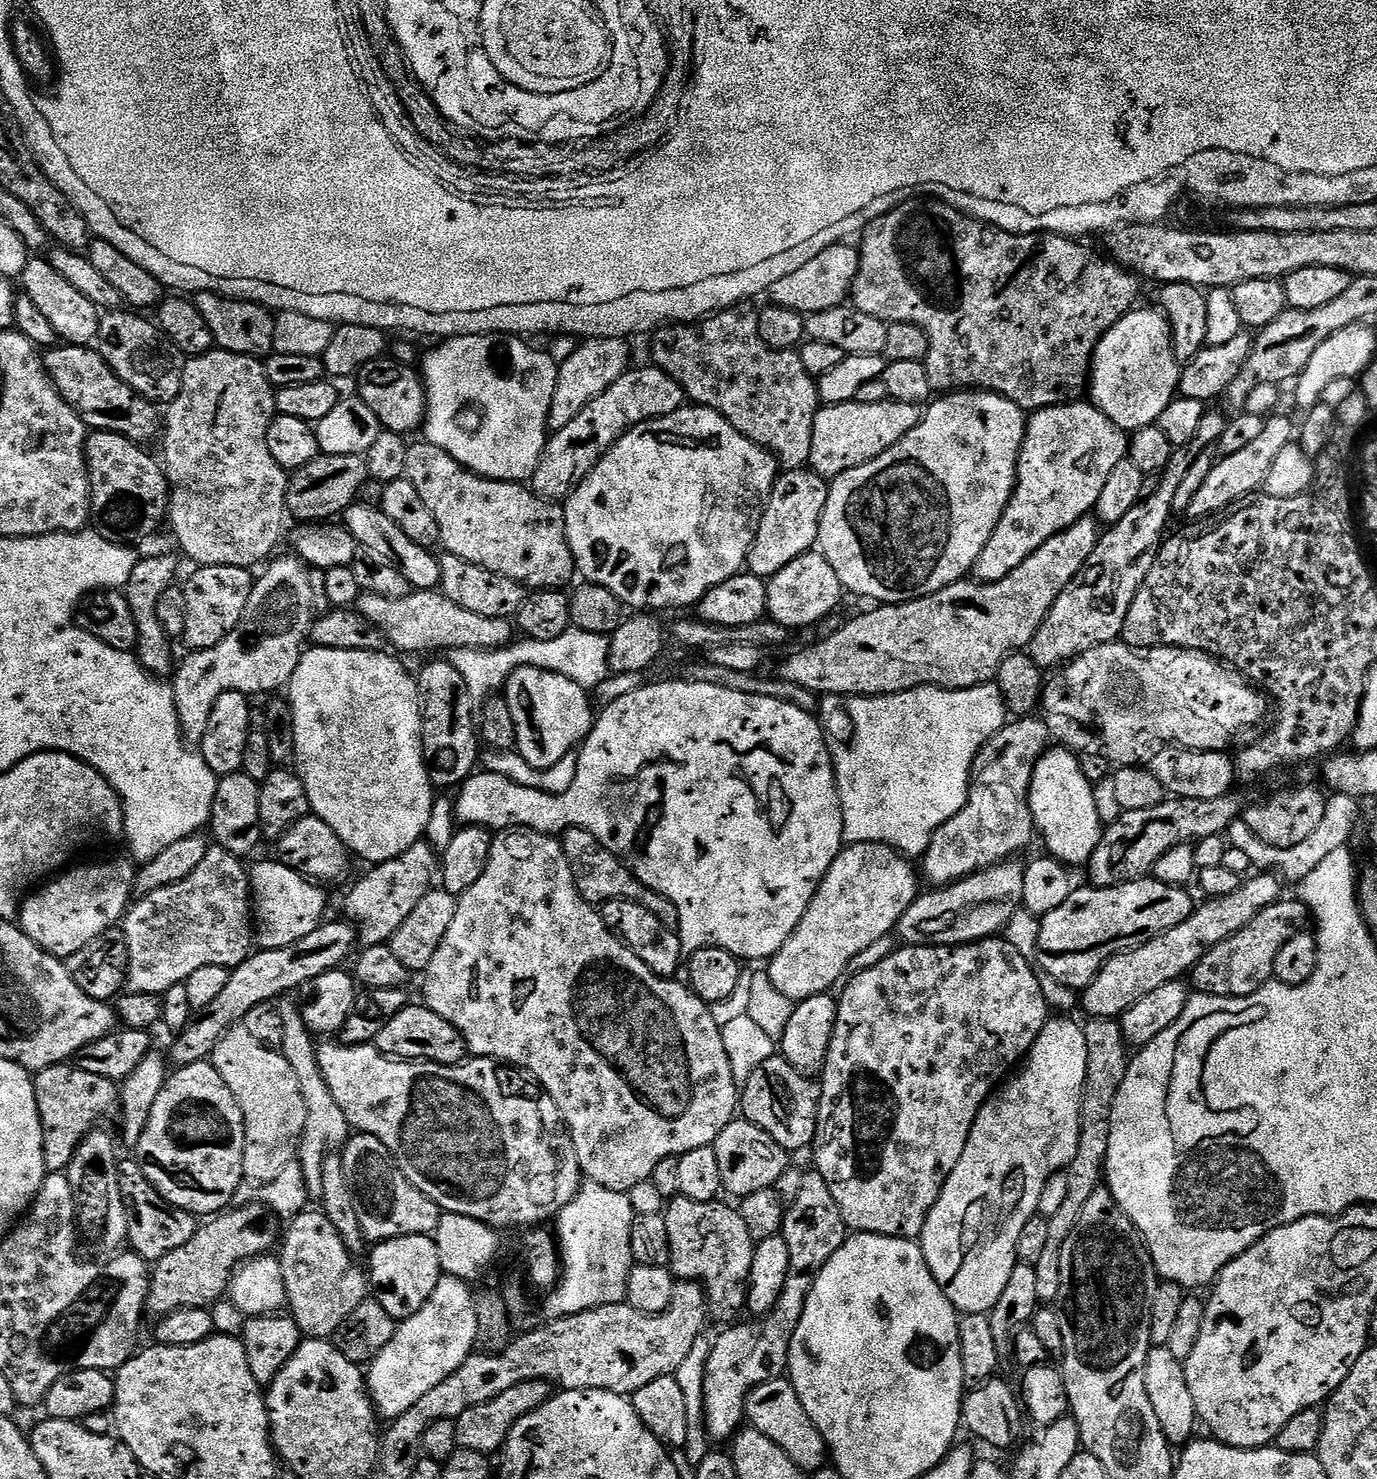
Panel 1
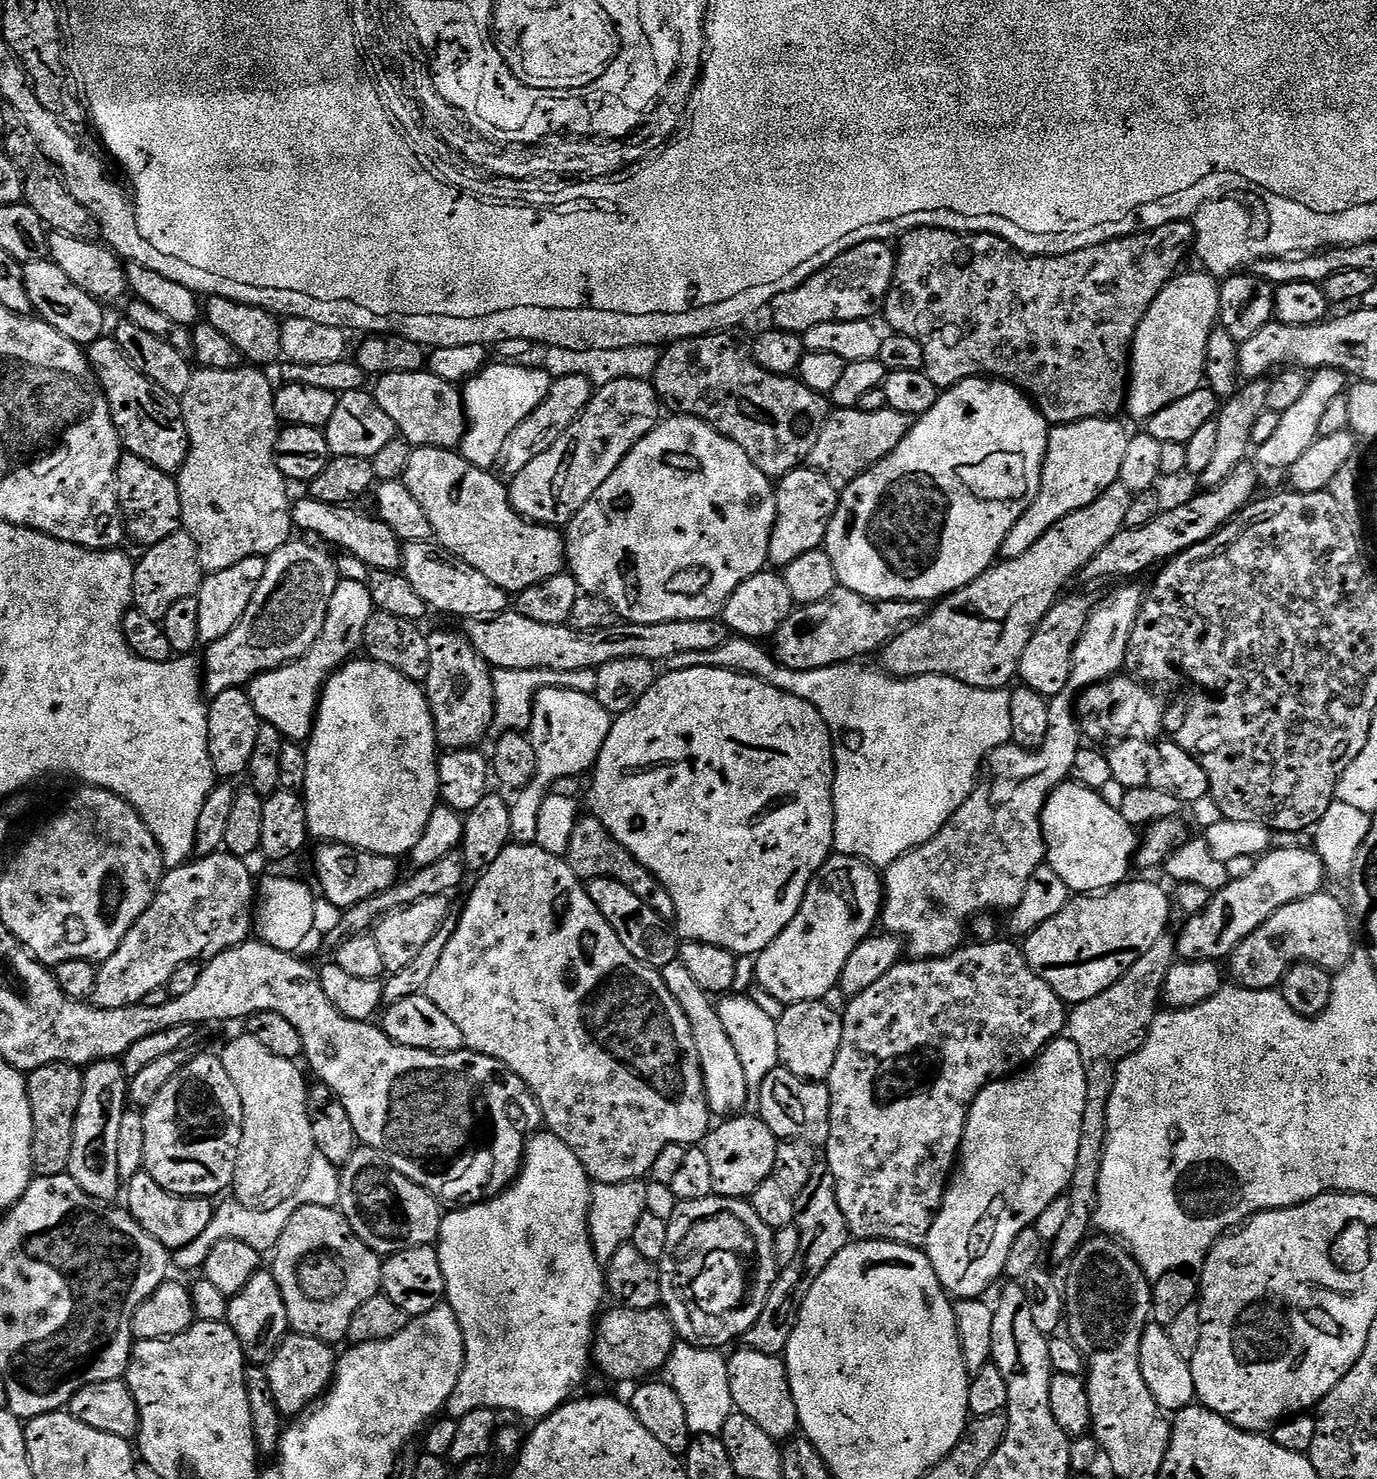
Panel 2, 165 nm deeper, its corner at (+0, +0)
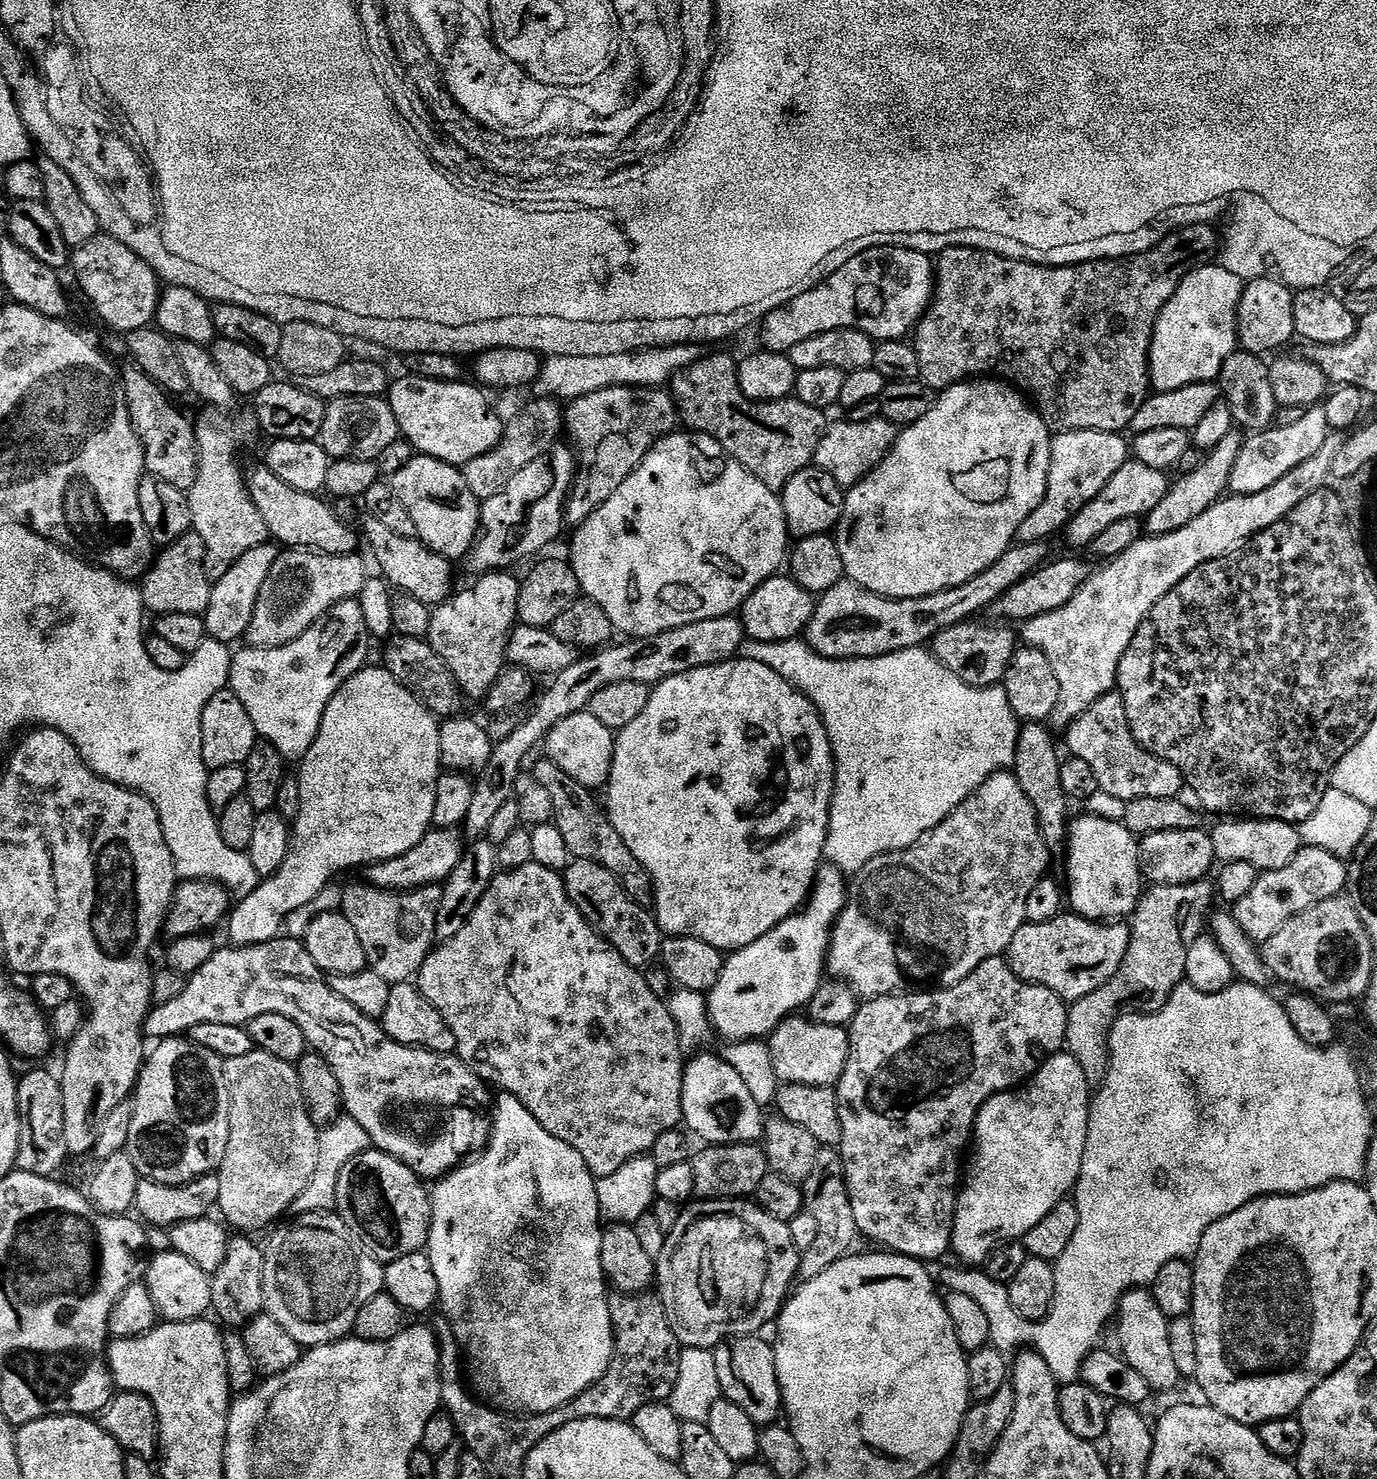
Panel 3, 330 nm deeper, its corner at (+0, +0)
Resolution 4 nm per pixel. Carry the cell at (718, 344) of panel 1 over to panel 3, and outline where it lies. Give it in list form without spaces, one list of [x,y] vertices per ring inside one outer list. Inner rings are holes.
[[[720,352],[717,356],[705,354],[700,361],[682,369],[670,381],[672,399],[675,400],[679,419],[685,429],[698,432],[701,436],[709,436],[718,441],[729,456],[733,456],[750,474],[754,474],[767,488],[782,490],[798,470],[809,467],[815,461],[818,442],[824,437],[826,427],[825,413],[814,406],[806,406],[806,402],[789,398],[774,402],[754,402],[742,394],[742,386],[738,386],[736,373],[737,357],[727,356]]]

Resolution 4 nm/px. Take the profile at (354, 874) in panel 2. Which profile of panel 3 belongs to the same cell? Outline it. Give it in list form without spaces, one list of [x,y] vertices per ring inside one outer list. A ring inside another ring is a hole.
[[[436,828],[429,830],[418,846],[398,854],[398,858],[383,860],[377,864],[367,865],[362,872],[363,883],[387,892],[416,892],[420,888],[434,888],[443,885],[450,874],[454,874],[458,862],[466,847],[463,831],[460,828]]]

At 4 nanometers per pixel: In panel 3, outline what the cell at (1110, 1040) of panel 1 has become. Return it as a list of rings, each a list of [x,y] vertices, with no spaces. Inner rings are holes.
[[[1207,879],[1178,886],[1158,884],[1149,887],[1141,895],[1136,909],[1130,917],[1130,944],[1126,950],[1126,958],[1122,958],[1122,966],[1106,986],[1098,986],[1094,994],[1086,994],[1086,998],[1075,1001],[1068,1010],[1068,1025],[1064,1043],[1066,1050],[1074,1058],[1078,1058],[1078,1066],[1082,1066],[1082,1074],[1086,1074],[1089,1086],[1099,1086],[1108,1073],[1108,1040],[1112,1036],[1114,1022],[1120,1016],[1129,1016],[1132,1012],[1156,1012],[1174,994],[1174,990],[1185,983],[1186,954],[1188,947],[1205,931],[1214,905],[1214,888]]]

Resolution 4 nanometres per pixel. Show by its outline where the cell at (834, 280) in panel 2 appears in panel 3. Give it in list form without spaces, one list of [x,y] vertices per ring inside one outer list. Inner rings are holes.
[[[898,246],[862,250],[818,286],[767,312],[758,325],[761,345],[769,352],[786,354],[814,334],[843,328],[862,330],[877,342],[903,340],[915,333],[935,290],[934,260],[929,253]]]

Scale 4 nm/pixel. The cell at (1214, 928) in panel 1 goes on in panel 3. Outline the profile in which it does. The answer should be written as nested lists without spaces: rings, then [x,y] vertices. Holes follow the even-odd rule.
[[[1304,846],[1286,866],[1269,872],[1261,871],[1250,894],[1246,894],[1246,898],[1234,906],[1234,915],[1238,926],[1242,926],[1253,944],[1262,946],[1274,938],[1274,934],[1278,934],[1278,930],[1282,930],[1290,918],[1302,914],[1302,910],[1310,910],[1310,906],[1318,902],[1326,902],[1341,895],[1347,886],[1348,866],[1343,859],[1326,850]]]

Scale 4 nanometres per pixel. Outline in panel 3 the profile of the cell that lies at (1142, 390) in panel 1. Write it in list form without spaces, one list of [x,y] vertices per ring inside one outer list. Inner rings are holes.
[[[1213,262],[1193,270],[1178,286],[1174,298],[1158,314],[1148,355],[1150,384],[1156,392],[1207,384],[1220,375],[1226,358],[1237,351],[1236,311],[1245,281]]]

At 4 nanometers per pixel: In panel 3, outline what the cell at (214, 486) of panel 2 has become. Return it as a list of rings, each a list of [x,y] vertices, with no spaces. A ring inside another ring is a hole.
[[[208,410],[205,413],[205,416],[195,417],[194,420],[196,452],[200,456],[200,461],[198,478],[194,478],[194,486],[188,489],[187,494],[193,529],[200,535],[206,546],[204,555],[206,574],[209,580],[215,582],[218,578],[222,578],[222,574],[226,574],[226,570],[230,570],[230,566],[234,566],[234,562],[238,562],[238,558],[242,558],[242,554],[254,550],[254,546],[269,543],[270,537],[266,522],[248,493],[245,469],[240,469],[240,464],[236,461],[236,455],[239,454],[240,447],[247,442],[248,436],[257,435],[258,425],[255,419],[243,420],[240,416],[225,414],[219,410]]]

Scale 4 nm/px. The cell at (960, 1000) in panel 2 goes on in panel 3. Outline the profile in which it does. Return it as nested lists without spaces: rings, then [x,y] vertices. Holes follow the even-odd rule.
[[[1003,955],[992,956],[986,962],[982,962],[982,966],[978,966],[978,970],[971,972],[966,978],[962,978],[962,982],[958,982],[953,988],[937,988],[935,990],[908,990],[903,994],[893,994],[890,996],[877,996],[868,998],[857,1007],[856,1016],[852,1019],[848,1028],[848,1041],[850,1042],[850,1054],[846,1058],[846,1070],[842,1070],[842,1078],[839,1084],[835,1085],[836,1097],[840,1100],[840,1117],[842,1118],[842,1138],[838,1145],[838,1151],[842,1162],[844,1163],[844,1181],[848,1187],[850,1194],[850,1206],[854,1210],[854,1222],[856,1223],[857,1233],[861,1237],[864,1236],[868,1240],[873,1240],[873,1245],[879,1246],[881,1249],[897,1253],[902,1256],[908,1256],[912,1260],[921,1262],[929,1262],[928,1260],[940,1260],[944,1255],[949,1255],[952,1246],[952,1223],[954,1222],[954,1214],[956,1213],[956,1198],[958,1189],[962,1184],[962,1161],[965,1159],[966,1153],[970,1148],[970,1141],[973,1139],[976,1131],[976,1119],[982,1110],[984,1103],[992,1096],[997,1096],[1000,1092],[1011,1092],[1014,1088],[1019,1088],[1021,1084],[1027,1082],[1029,1078],[1044,1064],[1049,1056],[1056,1055],[1065,1047],[1064,1039],[1066,1038],[1066,1026],[1068,1025],[1069,1005],[1058,994],[1054,994],[1054,990],[1043,988],[1041,984],[1028,984],[1022,978],[1018,978],[1018,974],[1014,974],[1014,970],[1008,965],[1007,959]]]

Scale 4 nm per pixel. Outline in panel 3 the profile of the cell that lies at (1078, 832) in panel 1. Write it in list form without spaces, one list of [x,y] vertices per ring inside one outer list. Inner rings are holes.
[[[1083,814],[1071,821],[1068,826],[1068,838],[1066,841],[1066,857],[1068,856],[1068,888],[1066,884],[1066,900],[1072,903],[1071,911],[1078,916],[1085,916],[1087,920],[1099,920],[1101,922],[1116,922],[1121,918],[1131,917],[1142,895],[1142,877],[1140,875],[1140,840],[1129,830],[1124,823],[1118,820],[1107,820],[1101,816]]]

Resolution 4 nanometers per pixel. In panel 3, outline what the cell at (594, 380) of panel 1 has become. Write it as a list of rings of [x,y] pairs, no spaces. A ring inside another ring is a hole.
[[[533,399],[532,405],[521,416],[516,416],[512,421],[507,421],[504,429],[504,437],[497,448],[491,448],[486,454],[474,458],[468,464],[463,465],[462,471],[466,478],[466,486],[476,500],[486,501],[494,498],[494,494],[502,494],[504,487],[530,462],[541,459],[552,448],[556,435],[561,435],[564,427],[564,412],[561,405],[554,400]]]

